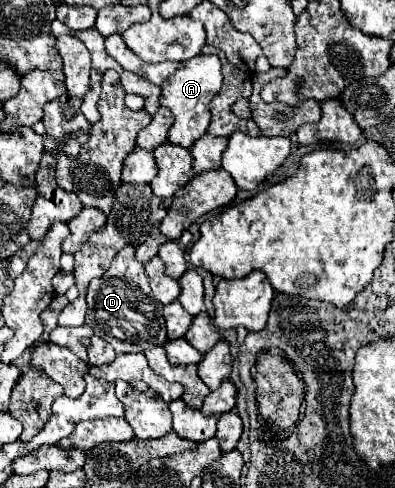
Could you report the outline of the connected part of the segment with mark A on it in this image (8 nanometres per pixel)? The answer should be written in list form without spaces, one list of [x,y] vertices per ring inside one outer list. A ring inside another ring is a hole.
[[[196,55],[184,63],[184,67],[176,73],[172,73],[162,83],[162,95],[160,105],[168,107],[174,115],[174,123],[168,131],[168,141],[174,145],[180,145],[184,149],[190,149],[194,139],[202,137],[210,123],[210,101],[222,87],[222,73],[220,73],[220,59],[218,55]]]

